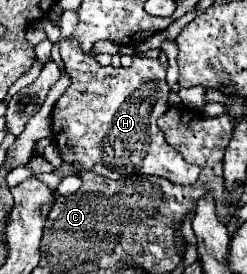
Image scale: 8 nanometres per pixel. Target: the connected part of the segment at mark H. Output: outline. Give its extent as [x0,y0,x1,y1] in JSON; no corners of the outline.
[51,37,199,185]

